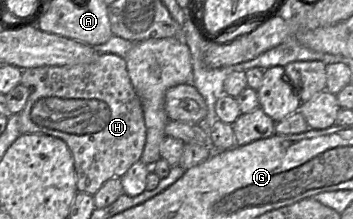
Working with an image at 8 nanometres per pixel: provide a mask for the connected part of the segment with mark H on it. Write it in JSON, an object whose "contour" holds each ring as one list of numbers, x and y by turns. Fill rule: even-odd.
{"contour":[[100,54,98,59,90,64,73,66,42,66,24,69,22,71,21,84,29,89,29,97,20,114,20,135,44,133,62,139,68,146,73,156,76,174,76,187,78,192,94,195,102,185,112,178,121,178,128,169,141,159,146,144,146,126,144,114,139,96,137,95,128,75,125,59,114,54]]}

